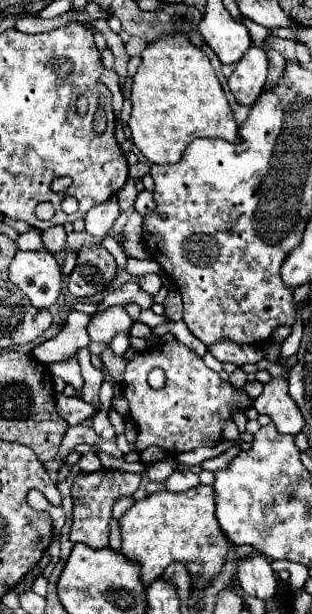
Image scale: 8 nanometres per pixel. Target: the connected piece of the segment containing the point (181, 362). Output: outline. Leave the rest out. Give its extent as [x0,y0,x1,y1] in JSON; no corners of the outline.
[123,342,253,454]

